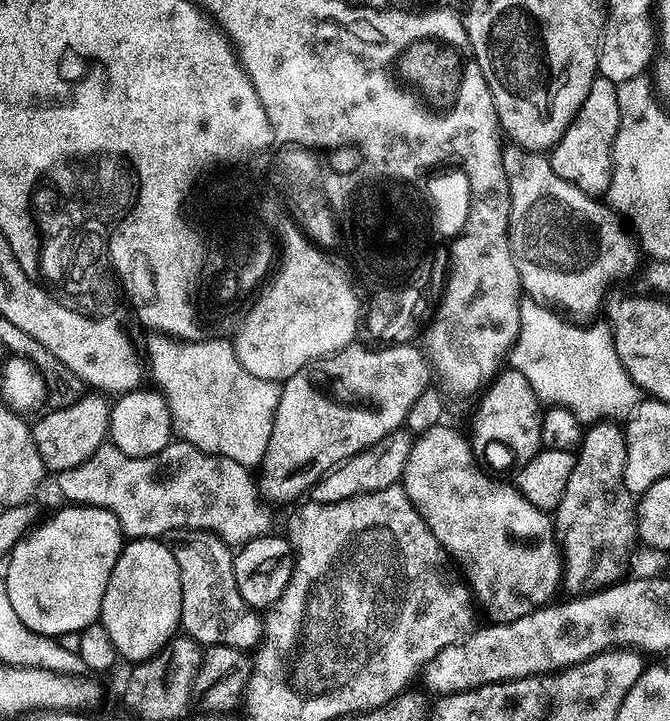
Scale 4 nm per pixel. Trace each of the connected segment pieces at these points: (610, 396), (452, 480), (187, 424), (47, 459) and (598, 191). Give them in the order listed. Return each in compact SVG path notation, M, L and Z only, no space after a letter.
M531 298L521 299L520 329L506 355L507 363L514 370L518 370L518 374L522 374L526 382L530 382L530 390L534 390L541 402L548 406L569 408L580 420L581 425L587 426L601 418L631 416L642 399L642 393L640 387L628 377L616 354L616 347L612 342L612 329L604 322L592 324L589 328L583 328L580 324L583 323L573 322L559 311Z
M444 422L435 424L415 439L416 445L404 460L402 486L418 514L422 514L426 526L430 526L434 538L438 538L440 547L446 549L458 565L463 579L472 589L475 603L488 611L489 621L505 624L544 607L560 588L562 549L556 539L554 520L549 513L526 502L511 483L499 484L483 476L476 469L478 461L472 455L469 441L446 425Z
M152 334L149 337L146 368L147 371L148 368L152 371L151 383L168 399L172 411L173 433L190 446L198 446L198 450L215 456L234 458L234 462L250 470L260 465L264 461L266 446L270 446L270 434L274 430L274 414L278 410L281 385L277 381L250 374L250 370L246 370L242 362L238 362L231 339L193 339L187 342L163 334Z
M95 390L87 394L89 396L77 395L64 408L45 411L45 416L31 425L34 446L38 446L38 454L49 473L59 474L86 462L86 458L109 439L108 423L112 413L109 397Z
M597 74L592 79L586 102L570 122L566 134L550 149L554 174L582 190L588 196L603 197L610 186L612 177L612 143L618 134L618 94L616 84L605 76Z

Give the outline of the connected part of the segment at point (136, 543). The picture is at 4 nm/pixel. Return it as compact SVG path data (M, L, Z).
M132 538L127 541L118 558L118 566L114 566L114 574L110 574L110 582L106 582L106 594L102 598L102 610L99 623L106 626L110 638L114 641L117 653L131 662L148 660L168 645L168 641L177 635L181 627L182 614L182 578L178 570L178 562L174 562L171 547L160 538Z

